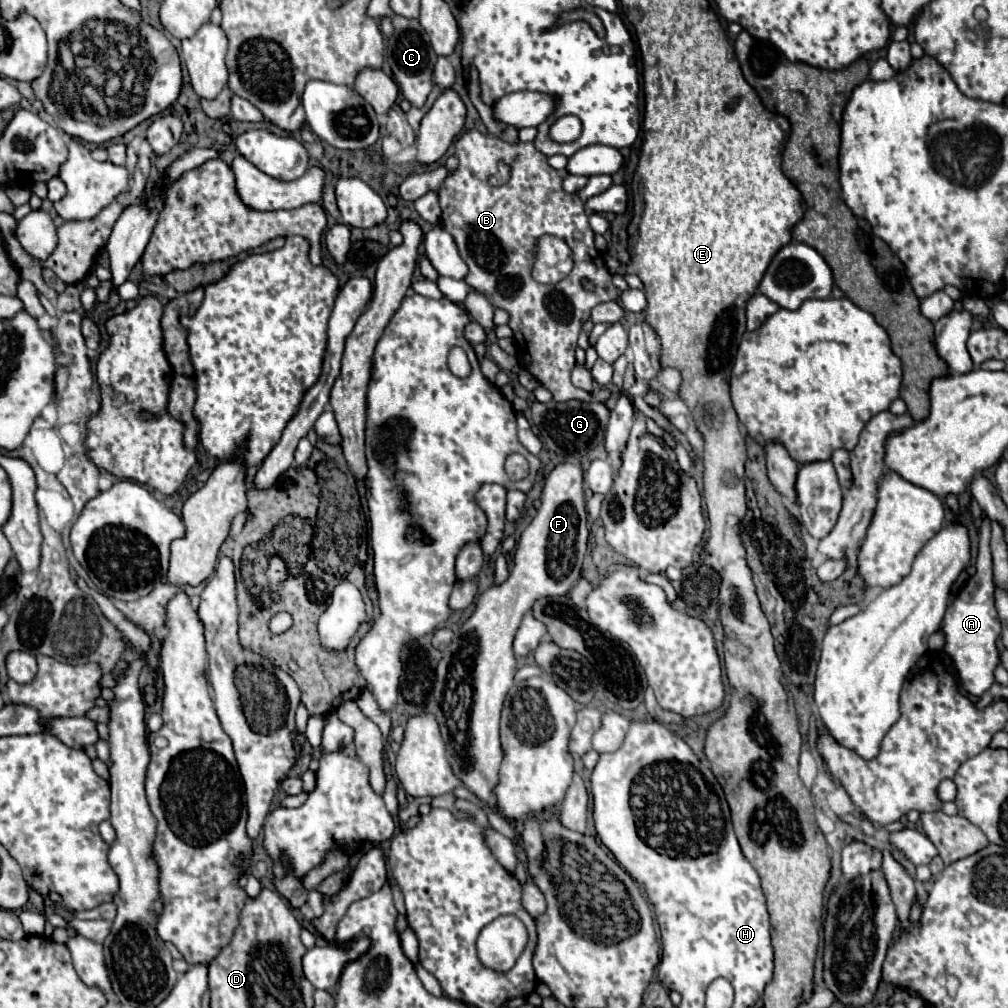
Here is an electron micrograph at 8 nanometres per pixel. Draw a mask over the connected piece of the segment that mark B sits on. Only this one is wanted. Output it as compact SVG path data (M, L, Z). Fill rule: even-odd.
M466 130L460 140L456 140L456 156L458 156L458 168L452 170L446 180L440 184L438 190L438 202L442 208L442 218L440 224L442 228L454 238L458 252L462 260L468 264L470 272L466 276L466 282L470 286L484 294L492 306L504 308L510 312L510 328L514 330L514 340L518 346L518 360L526 370L534 374L542 382L544 388L548 388L558 402L566 402L572 398L578 398L582 402L592 402L592 396L576 388L570 382L570 370L574 368L574 350L576 350L576 340L582 330L582 324L590 318L590 310L608 300L618 298L618 290L612 284L612 276L606 268L606 262L602 254L594 246L594 232L588 224L588 216L584 210L584 202L578 198L578 194L568 194L562 188L562 180L566 176L564 170L554 170L548 166L548 160L542 152L538 152L530 142L504 142L496 136L484 136L478 130ZM506 162L510 166L510 180L504 186L492 188L488 184L488 176L496 172L496 164ZM542 234L554 234L556 238L562 238L564 242L570 244L574 252L574 268L570 276L566 276L558 284L538 284L530 276L530 264L532 264L532 248L538 236ZM588 278L596 284L594 292L586 292L582 288L582 280Z

